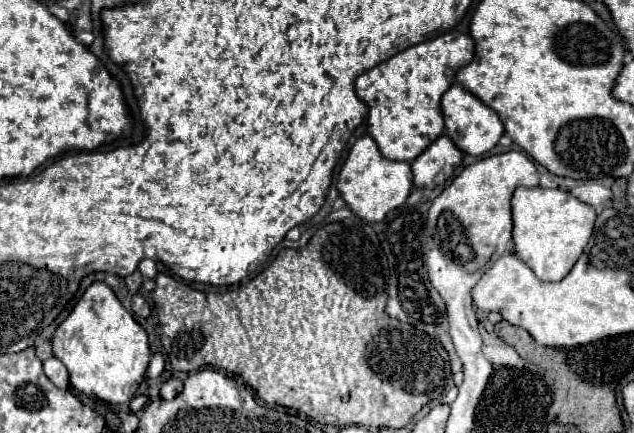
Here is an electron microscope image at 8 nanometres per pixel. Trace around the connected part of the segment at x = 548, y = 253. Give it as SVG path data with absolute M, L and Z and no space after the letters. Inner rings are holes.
M519 187L513 193L511 207L515 221L513 241L519 259L523 259L523 263L531 267L533 273L543 281L563 279L571 271L593 235L593 223L597 217L595 209L573 197L569 191L543 187Z

